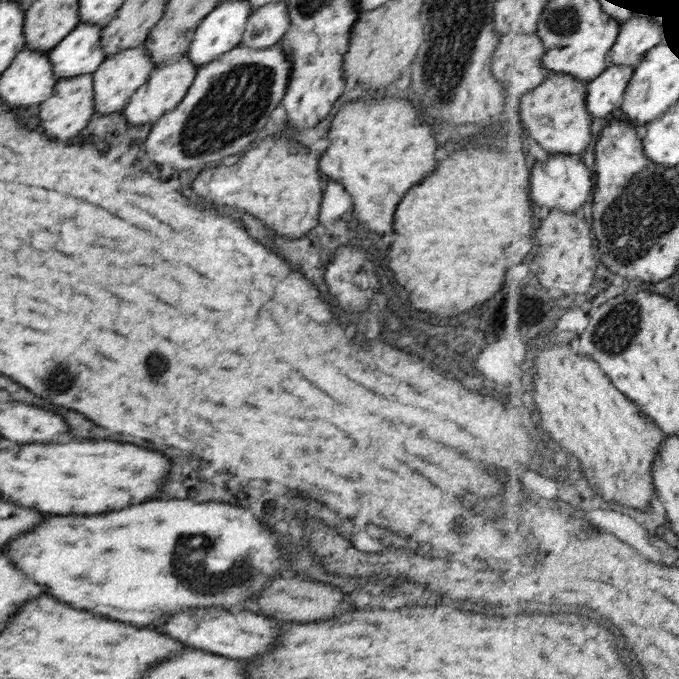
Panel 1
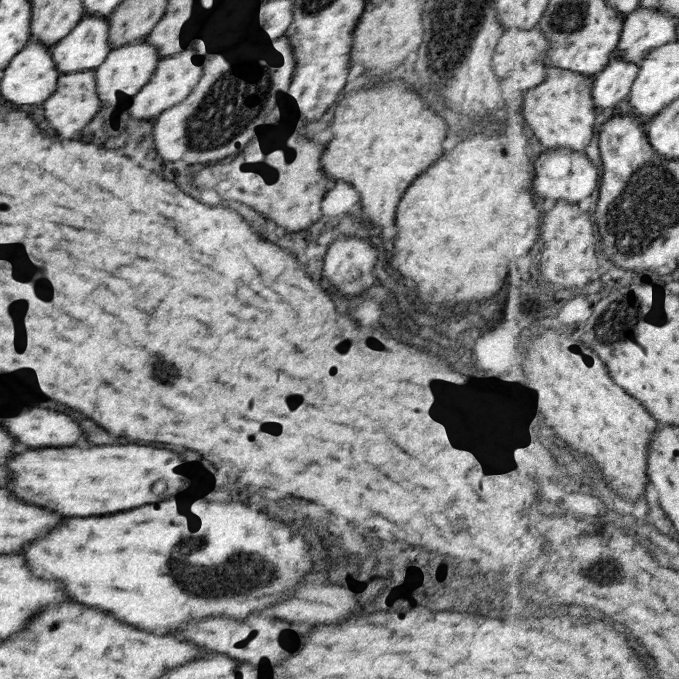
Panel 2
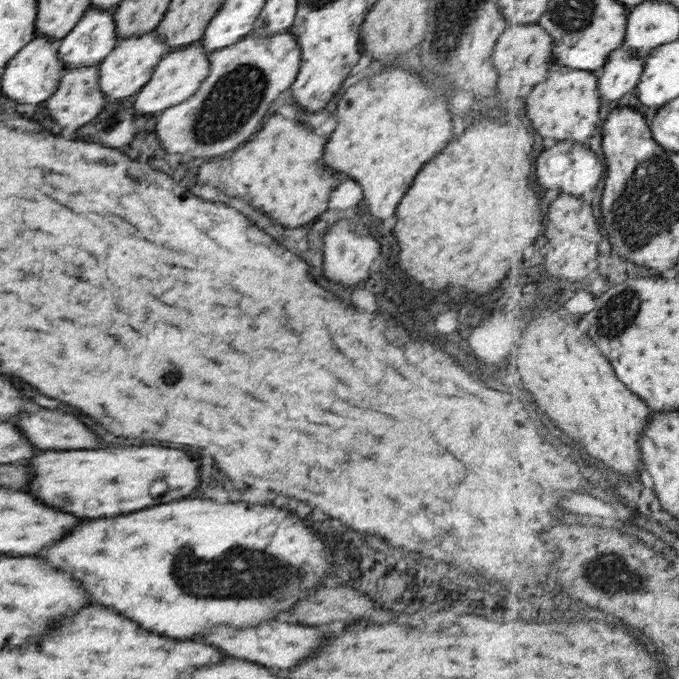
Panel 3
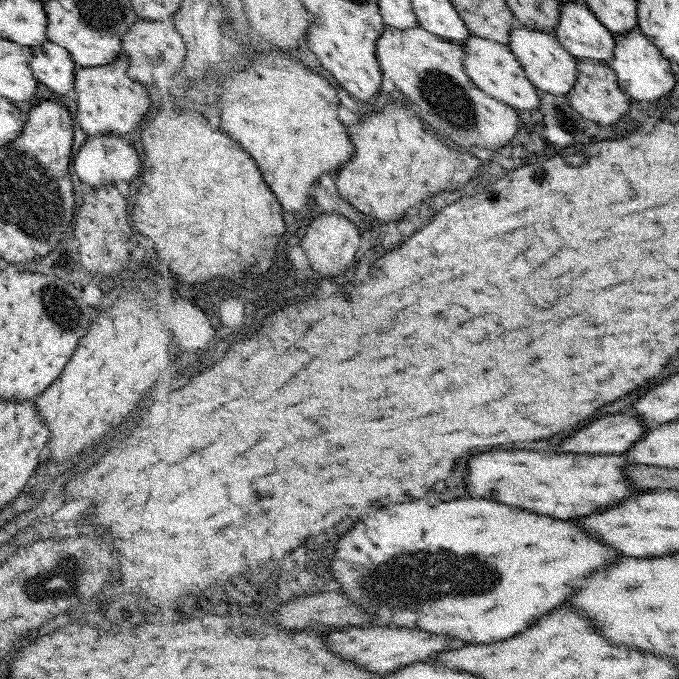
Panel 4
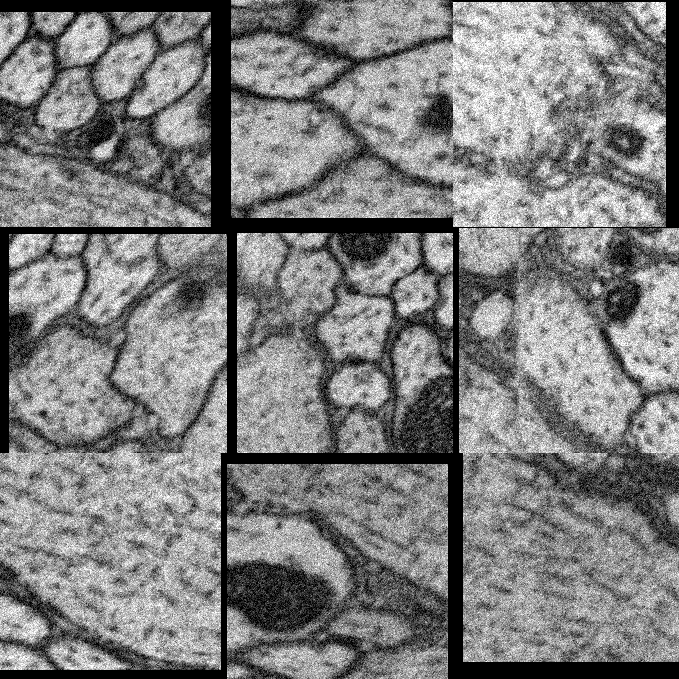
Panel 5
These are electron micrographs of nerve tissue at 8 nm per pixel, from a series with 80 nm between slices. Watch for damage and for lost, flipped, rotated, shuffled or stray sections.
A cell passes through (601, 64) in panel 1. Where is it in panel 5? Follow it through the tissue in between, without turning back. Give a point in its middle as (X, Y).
(376, 247)

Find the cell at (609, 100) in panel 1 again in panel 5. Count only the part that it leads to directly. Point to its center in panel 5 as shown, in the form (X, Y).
(417, 292)

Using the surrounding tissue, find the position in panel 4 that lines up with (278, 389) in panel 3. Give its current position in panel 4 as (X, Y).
(400, 389)

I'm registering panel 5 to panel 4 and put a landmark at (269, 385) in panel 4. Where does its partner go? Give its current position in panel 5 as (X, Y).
(645, 594)

